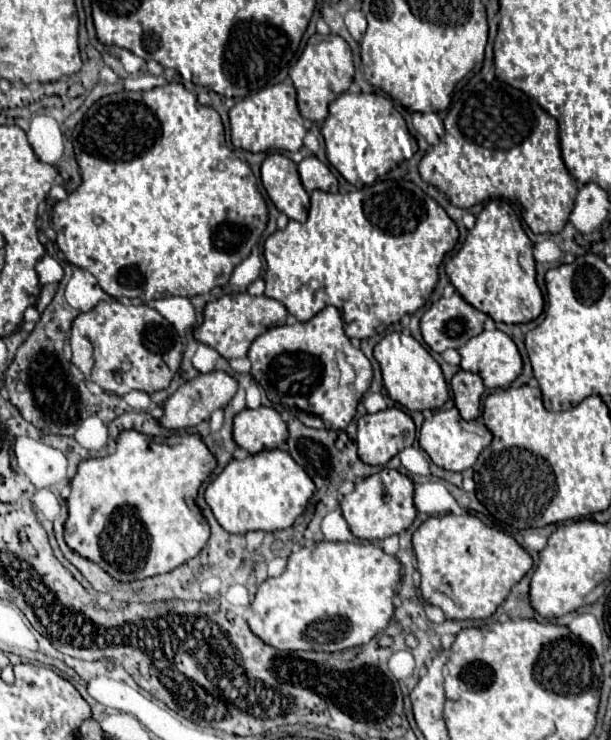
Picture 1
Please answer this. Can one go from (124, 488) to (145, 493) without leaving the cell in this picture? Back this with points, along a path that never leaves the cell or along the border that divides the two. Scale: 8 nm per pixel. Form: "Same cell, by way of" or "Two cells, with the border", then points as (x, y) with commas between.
Same cell, by way of (137, 477)

